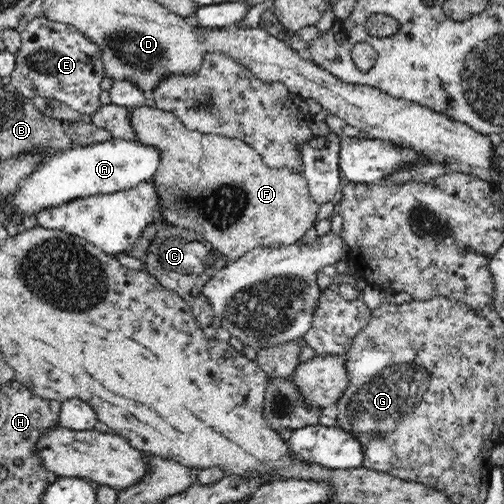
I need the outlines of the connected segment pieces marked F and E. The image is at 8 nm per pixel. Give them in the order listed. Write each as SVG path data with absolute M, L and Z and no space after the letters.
M149 105L129 110L136 142L159 153L158 171L150 182L155 185L161 218L198 234L226 257L226 264L258 247L297 245L316 222L321 206L310 197L303 175L287 168L273 170L248 144L186 128L170 111Z
M36 17L21 32L21 47L15 54L11 83L25 96L55 98L82 114L93 115L100 106L100 82L105 68L101 46L75 26L52 18Z

